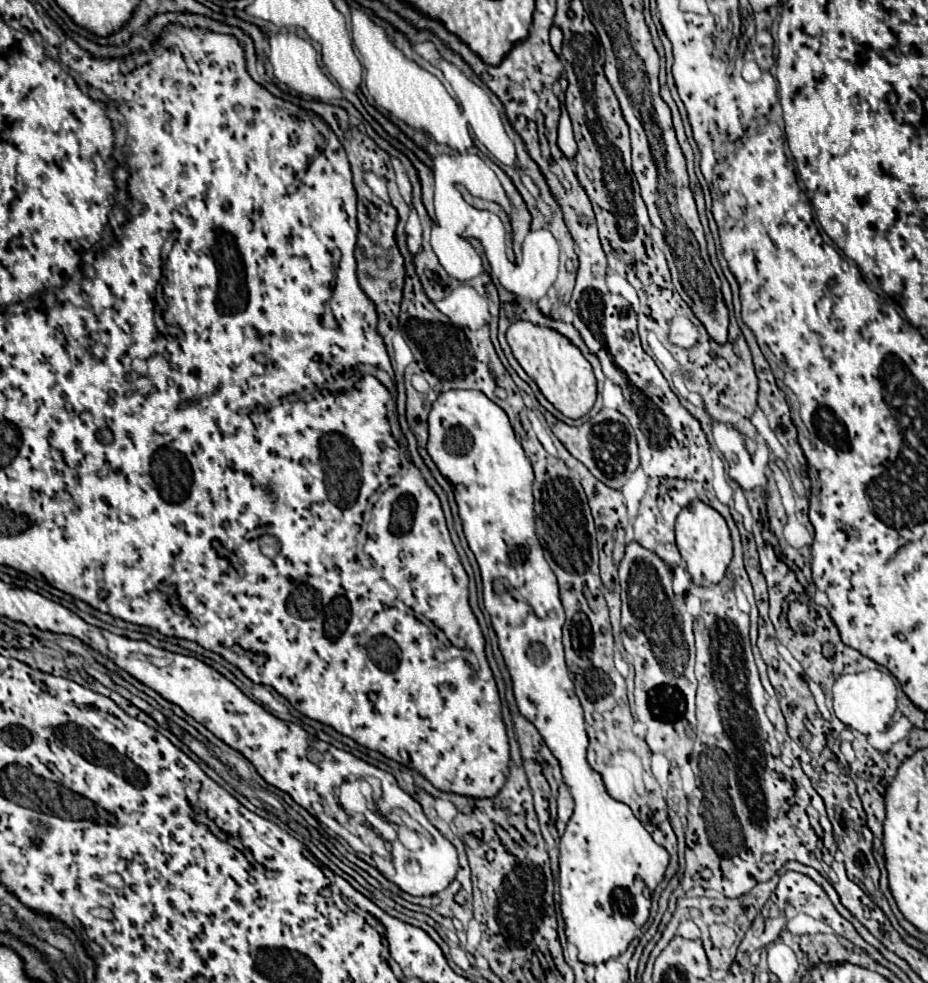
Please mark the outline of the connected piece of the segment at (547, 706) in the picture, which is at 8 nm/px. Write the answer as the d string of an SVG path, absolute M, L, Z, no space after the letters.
M445 391L437 397L429 413L427 451L437 463L443 477L453 483L463 531L481 569L485 609L491 615L493 629L499 637L499 649L513 679L517 707L523 717L529 717L529 721L533 721L545 745L561 763L563 781L575 799L575 811L559 845L561 915L565 921L567 941L577 947L581 963L605 963L625 953L637 931L647 923L651 899L645 895L645 889L653 893L653 889L659 885L669 865L669 853L653 841L653 837L645 831L641 821L625 803L615 801L607 793L601 775L587 761L589 737L585 733L583 709L575 697L561 645L561 627L565 623L565 613L559 601L557 577L545 561L541 543L535 535L535 511L531 493L535 475L531 461L527 459L521 443L513 433L507 413L481 391Z

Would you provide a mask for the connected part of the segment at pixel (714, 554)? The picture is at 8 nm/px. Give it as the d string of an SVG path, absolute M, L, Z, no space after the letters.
M693 501L685 509L681 509L681 513L677 517L677 525L675 525L675 535L677 535L679 553L681 553L683 561L687 563L687 569L689 569L693 581L703 587L719 583L733 557L729 527L727 527L725 519L721 517L721 513L703 501Z

